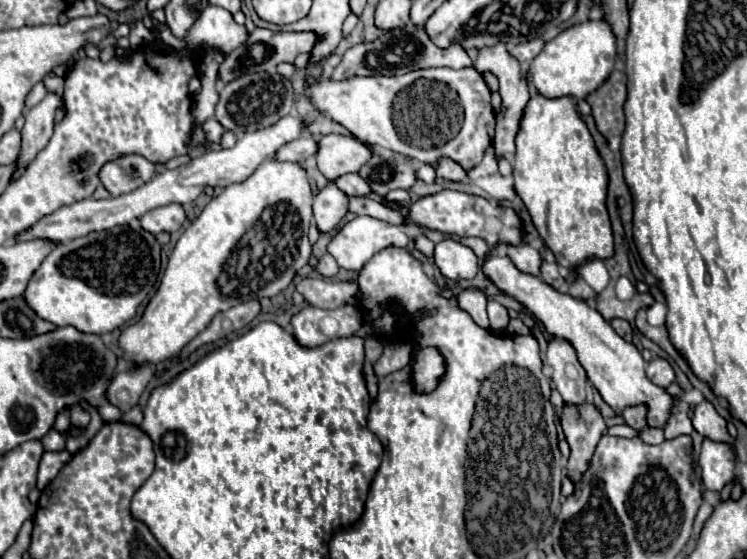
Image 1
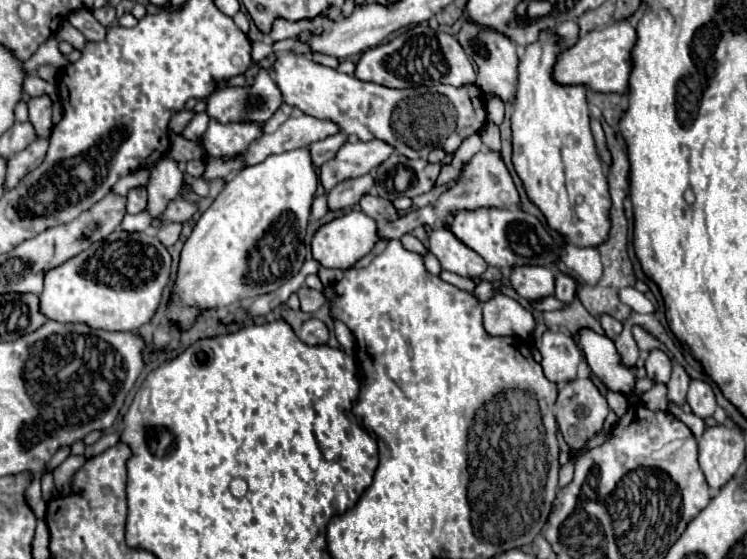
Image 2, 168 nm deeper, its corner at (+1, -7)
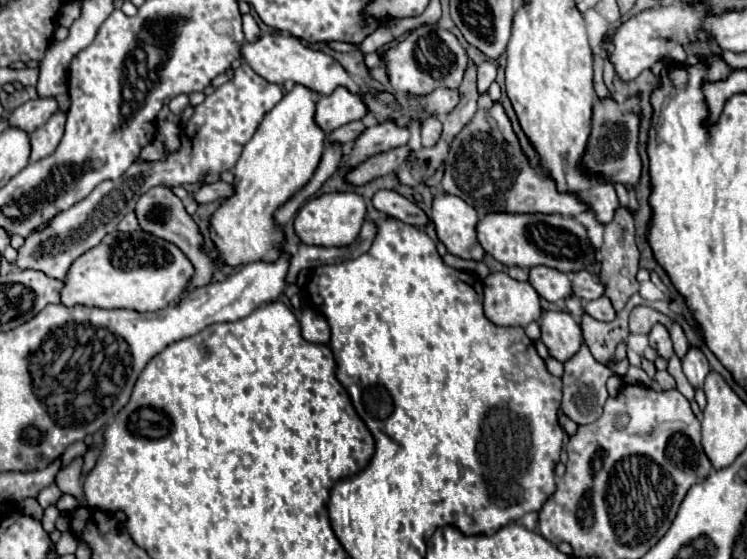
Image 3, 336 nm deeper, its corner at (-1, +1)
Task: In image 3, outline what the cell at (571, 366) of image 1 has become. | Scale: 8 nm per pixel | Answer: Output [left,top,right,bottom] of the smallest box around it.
[541,311,583,363]

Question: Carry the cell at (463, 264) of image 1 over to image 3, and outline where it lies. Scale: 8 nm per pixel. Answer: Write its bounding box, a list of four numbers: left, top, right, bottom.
[431,193,485,261]

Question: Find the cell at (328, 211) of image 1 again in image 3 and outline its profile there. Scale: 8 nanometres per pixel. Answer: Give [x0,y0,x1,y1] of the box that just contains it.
[345,147,409,187]

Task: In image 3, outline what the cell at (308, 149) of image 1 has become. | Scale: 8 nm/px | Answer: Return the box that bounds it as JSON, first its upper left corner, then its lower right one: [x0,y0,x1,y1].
[327,121,363,145]

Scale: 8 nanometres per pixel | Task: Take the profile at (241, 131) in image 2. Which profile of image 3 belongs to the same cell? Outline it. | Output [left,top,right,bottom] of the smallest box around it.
[11,63,283,281]

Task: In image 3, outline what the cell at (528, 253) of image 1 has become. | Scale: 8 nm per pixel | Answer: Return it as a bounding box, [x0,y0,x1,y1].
[529,267,571,303]

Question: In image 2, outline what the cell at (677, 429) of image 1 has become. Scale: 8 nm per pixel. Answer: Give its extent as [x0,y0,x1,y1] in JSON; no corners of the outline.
[667,363,691,405]

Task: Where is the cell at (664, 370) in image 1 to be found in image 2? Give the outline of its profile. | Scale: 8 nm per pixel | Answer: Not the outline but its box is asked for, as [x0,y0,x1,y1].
[645,349,671,383]

